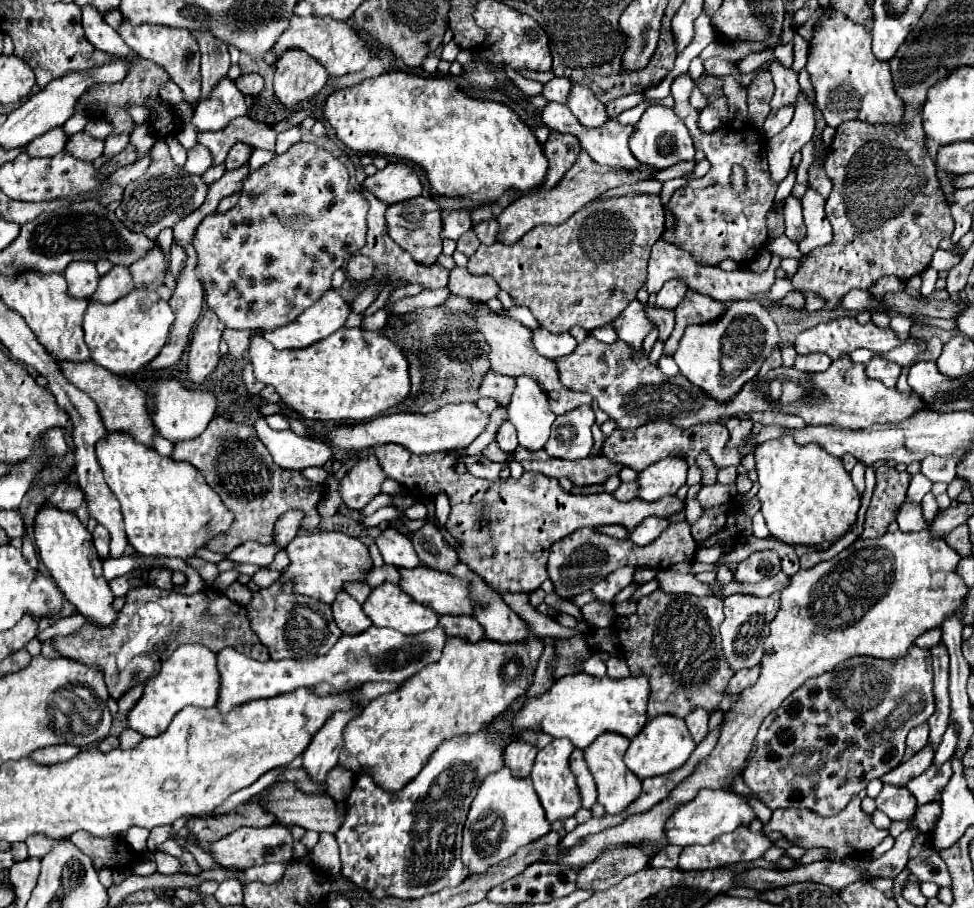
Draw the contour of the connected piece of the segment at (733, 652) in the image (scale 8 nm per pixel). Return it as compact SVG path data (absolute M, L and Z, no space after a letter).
M774 593L770 597L756 597L756 595L730 595L724 599L724 613L726 619L720 625L720 637L722 637L722 651L728 659L728 665L732 671L740 669L752 669L760 663L762 657L762 645L768 637L768 625L774 619L780 605L780 593Z

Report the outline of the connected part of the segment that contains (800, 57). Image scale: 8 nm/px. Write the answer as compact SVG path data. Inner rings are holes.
M792 21L790 25L792 25L792 31L794 31L794 41L792 41L792 43L794 43L794 65L792 65L792 67L794 67L794 71L796 71L796 73L800 73L800 71L802 71L802 67L806 65L808 41L806 41L806 39L802 39L802 37L798 35L798 31L796 31L796 27L798 27L798 25L796 25L794 21Z

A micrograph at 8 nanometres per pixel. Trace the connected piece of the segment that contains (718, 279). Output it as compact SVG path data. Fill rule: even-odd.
M662 239L652 247L652 255L650 255L650 263L648 263L648 279L646 279L646 289L648 293L658 293L660 287L670 281L670 279L678 279L684 281L684 285L692 291L700 291L702 295L708 295L716 301L732 301L732 299L764 299L764 295L768 293L768 289L774 285L775 271L780 266L782 258L773 255L771 263L766 273L752 273L752 271L732 271L726 273L720 267L698 267L692 261L692 255L688 255L686 251L672 247L668 243L664 243Z

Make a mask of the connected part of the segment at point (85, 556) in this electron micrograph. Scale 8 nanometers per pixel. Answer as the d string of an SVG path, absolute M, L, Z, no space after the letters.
M42 505L34 525L34 541L40 551L42 563L48 567L52 579L56 581L64 597L76 607L76 611L90 619L90 623L96 627L112 627L112 623L116 623L118 619L118 611L114 611L112 607L114 593L102 575L102 561L94 551L92 535L78 521L78 517L74 513Z

